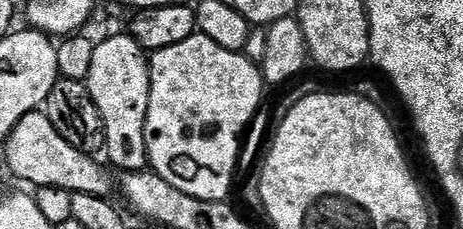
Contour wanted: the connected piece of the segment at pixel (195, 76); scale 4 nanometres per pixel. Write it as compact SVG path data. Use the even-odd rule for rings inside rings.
M195 33L173 48L161 48L150 55L151 91L145 120L145 144L150 169L173 188L206 202L221 202L231 190L235 165L239 162L239 137L259 110L265 83L260 67L243 53L221 48L209 36Z

